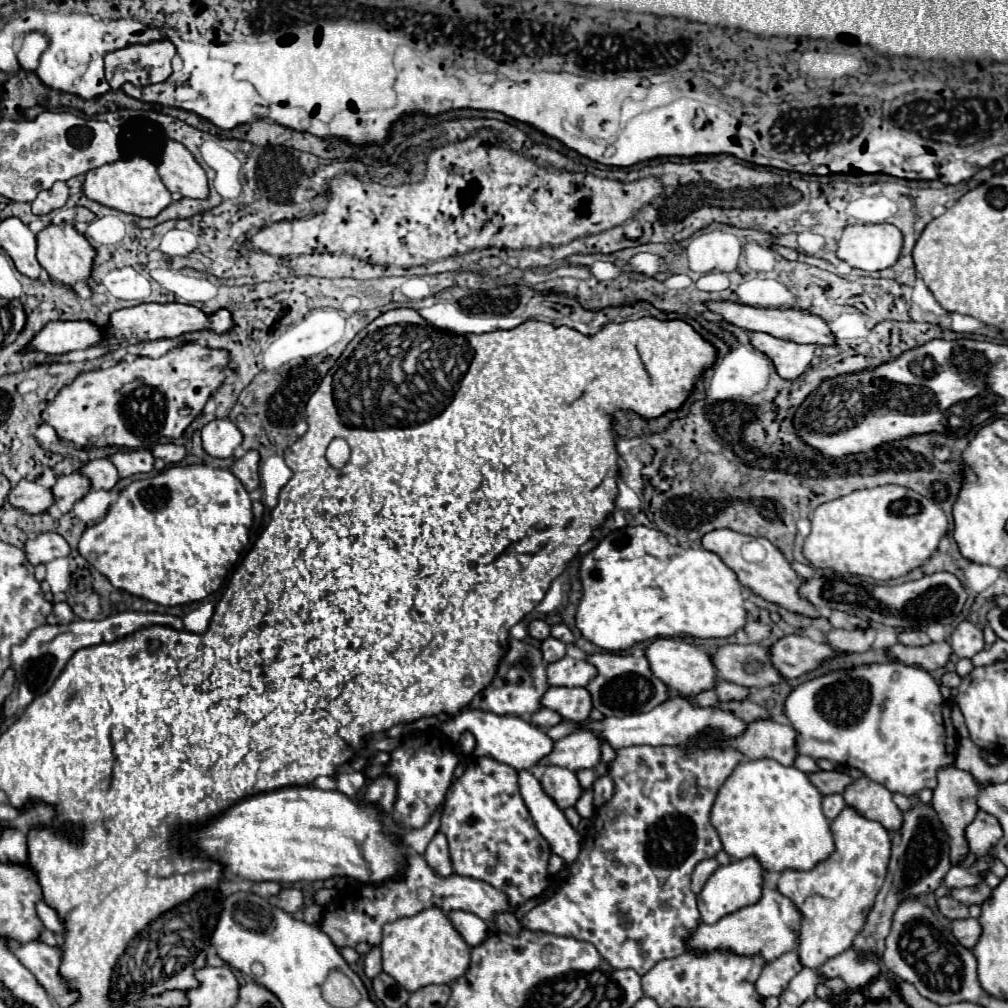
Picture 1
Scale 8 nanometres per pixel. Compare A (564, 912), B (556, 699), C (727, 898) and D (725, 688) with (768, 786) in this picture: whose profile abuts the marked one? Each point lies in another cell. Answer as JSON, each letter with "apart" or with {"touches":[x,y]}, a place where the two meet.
{"A":{"touches":[714,803]},"B":"apart","C":{"touches":[756,859]},"D":"apart"}

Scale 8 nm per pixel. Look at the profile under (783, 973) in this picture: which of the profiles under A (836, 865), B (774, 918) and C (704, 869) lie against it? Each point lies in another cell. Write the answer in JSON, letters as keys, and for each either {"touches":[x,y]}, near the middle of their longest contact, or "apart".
{"A":{"touches":[798,959]},"B":{"touches":[780,955]},"C":"apart"}

